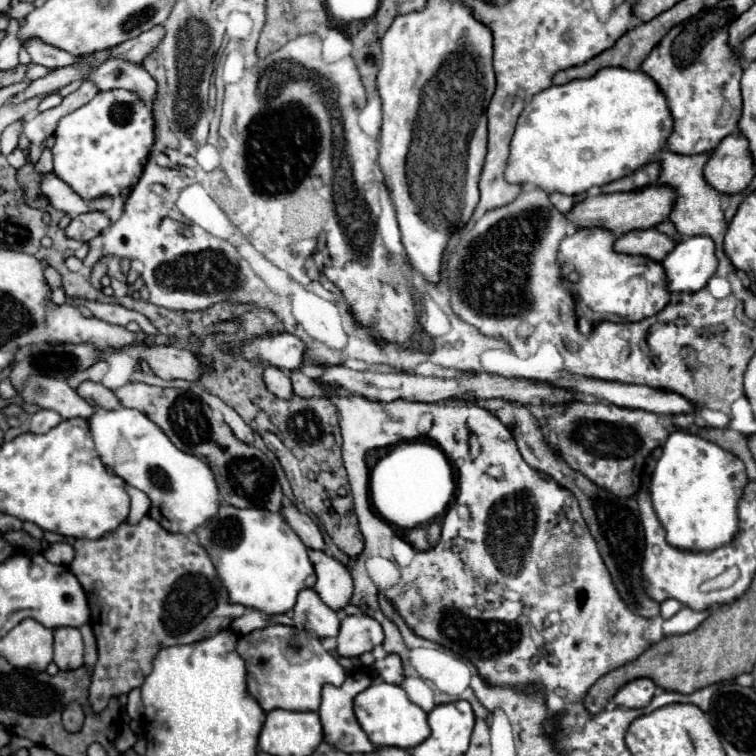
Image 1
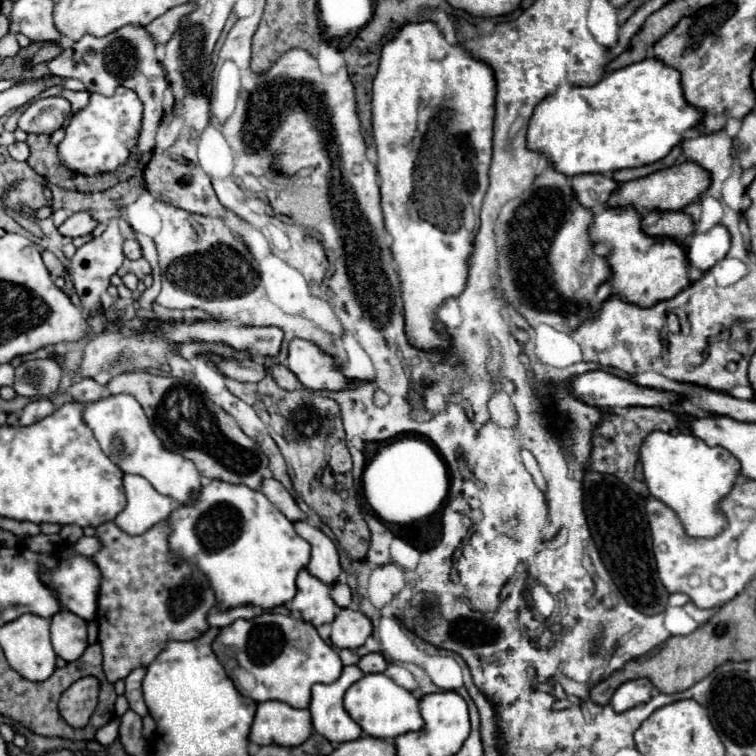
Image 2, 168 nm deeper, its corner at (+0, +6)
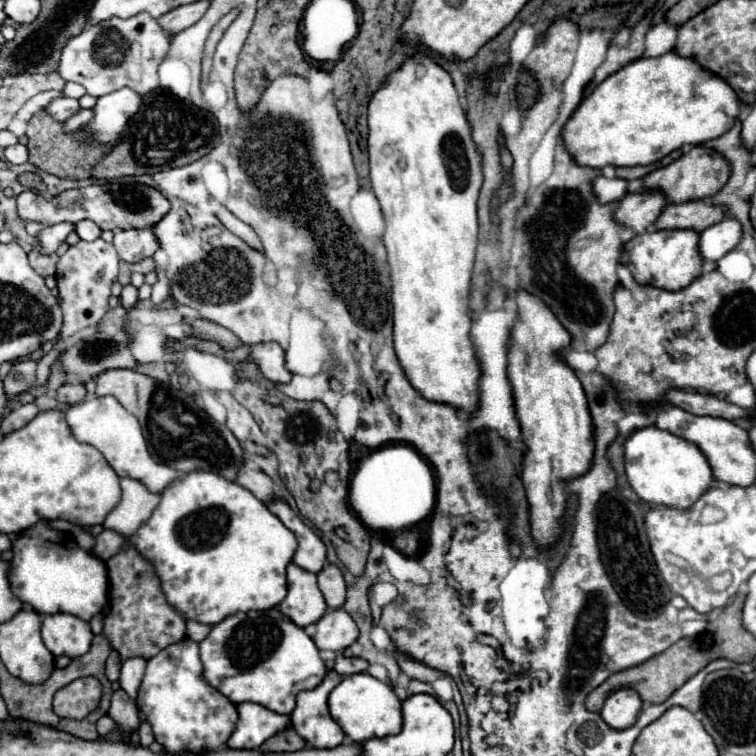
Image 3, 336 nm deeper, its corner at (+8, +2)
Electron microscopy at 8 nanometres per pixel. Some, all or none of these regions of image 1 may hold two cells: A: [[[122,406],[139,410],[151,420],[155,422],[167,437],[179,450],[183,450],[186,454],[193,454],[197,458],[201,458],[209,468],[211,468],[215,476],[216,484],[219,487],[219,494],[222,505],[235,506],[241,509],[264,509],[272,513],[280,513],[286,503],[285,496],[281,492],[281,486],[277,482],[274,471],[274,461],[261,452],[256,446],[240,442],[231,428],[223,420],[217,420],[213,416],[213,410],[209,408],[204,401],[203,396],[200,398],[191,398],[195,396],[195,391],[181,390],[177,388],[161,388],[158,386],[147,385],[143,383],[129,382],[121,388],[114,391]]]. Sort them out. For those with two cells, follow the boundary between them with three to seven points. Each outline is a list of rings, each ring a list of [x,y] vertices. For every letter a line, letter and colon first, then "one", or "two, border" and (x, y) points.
A: one

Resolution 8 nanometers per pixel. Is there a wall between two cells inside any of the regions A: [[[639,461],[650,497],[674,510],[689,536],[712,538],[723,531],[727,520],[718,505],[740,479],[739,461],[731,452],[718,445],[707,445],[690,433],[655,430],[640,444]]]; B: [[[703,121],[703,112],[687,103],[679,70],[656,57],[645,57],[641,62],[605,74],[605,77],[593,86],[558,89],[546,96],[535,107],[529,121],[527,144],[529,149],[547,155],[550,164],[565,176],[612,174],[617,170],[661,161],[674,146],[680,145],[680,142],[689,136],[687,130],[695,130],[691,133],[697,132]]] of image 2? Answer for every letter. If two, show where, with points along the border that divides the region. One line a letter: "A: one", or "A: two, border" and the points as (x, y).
A: one
B: one

